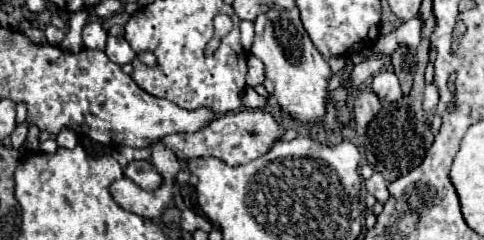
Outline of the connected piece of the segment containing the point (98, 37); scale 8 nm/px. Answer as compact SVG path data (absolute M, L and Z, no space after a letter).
M92 19L86 23L84 31L82 31L82 41L88 49L100 49L104 51L106 49L106 41L108 41L108 33L106 29L102 27L102 21L98 19Z

